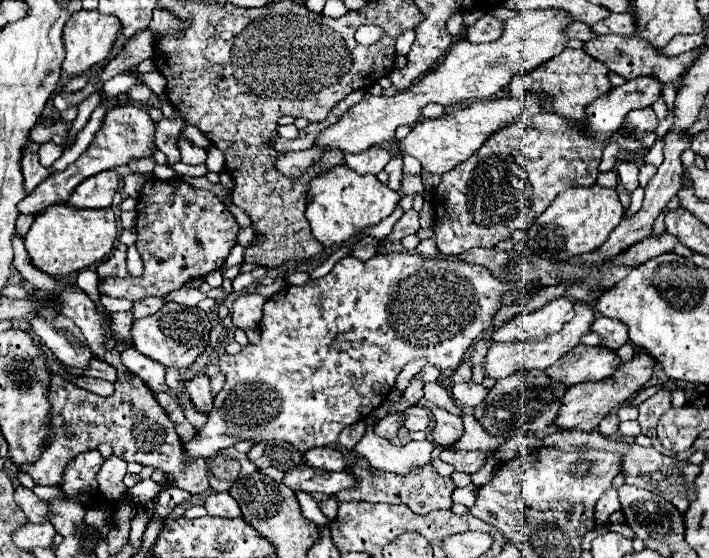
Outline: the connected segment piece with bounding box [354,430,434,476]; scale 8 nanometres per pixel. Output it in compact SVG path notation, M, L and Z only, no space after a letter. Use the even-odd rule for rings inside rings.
M368 430L362 436L362 440L354 446L354 452L366 458L372 468L406 476L410 472L410 466L422 466L430 462L432 448L434 448L432 440L424 442L412 440L404 446L394 446L386 438Z

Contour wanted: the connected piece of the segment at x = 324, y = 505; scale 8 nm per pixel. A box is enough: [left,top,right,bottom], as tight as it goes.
[318,496,338,520]

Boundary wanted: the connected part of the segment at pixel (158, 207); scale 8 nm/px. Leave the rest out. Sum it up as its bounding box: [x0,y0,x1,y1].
[98,180,238,300]

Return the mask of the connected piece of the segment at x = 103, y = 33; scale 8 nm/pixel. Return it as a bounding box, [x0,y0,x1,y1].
[62,10,122,76]

